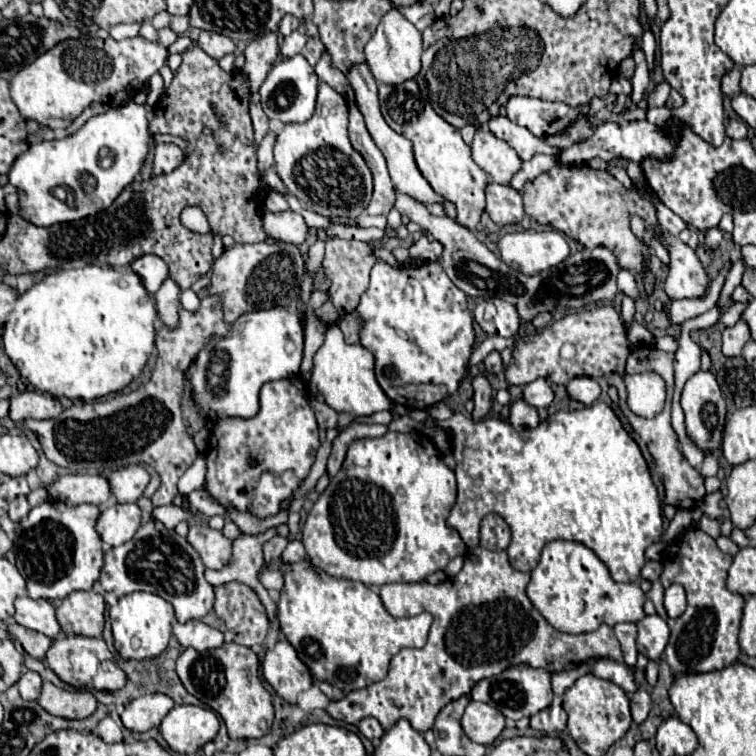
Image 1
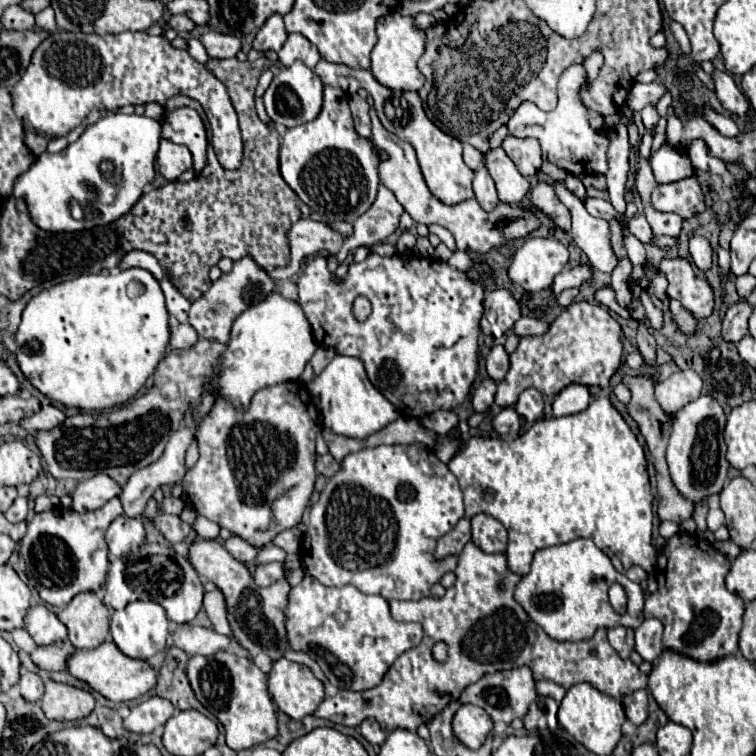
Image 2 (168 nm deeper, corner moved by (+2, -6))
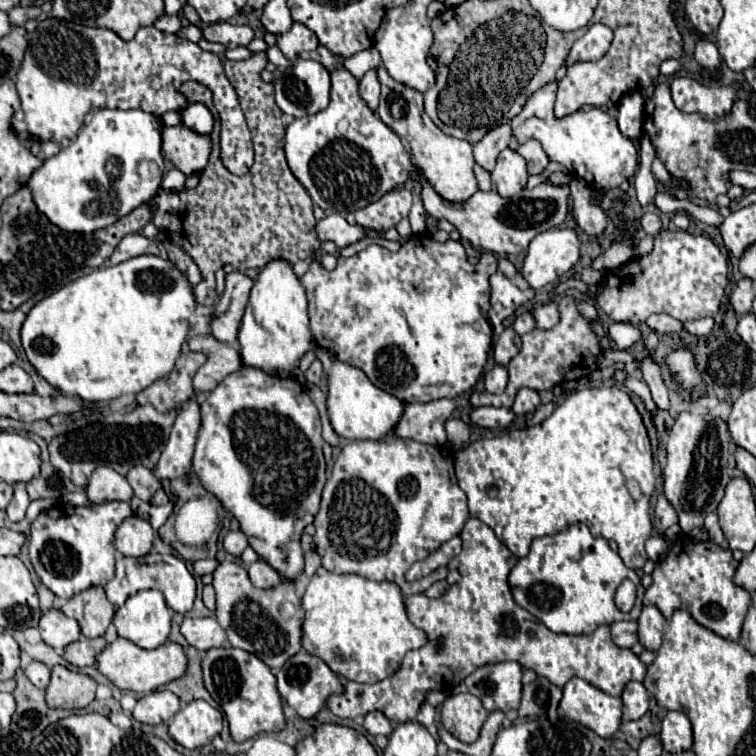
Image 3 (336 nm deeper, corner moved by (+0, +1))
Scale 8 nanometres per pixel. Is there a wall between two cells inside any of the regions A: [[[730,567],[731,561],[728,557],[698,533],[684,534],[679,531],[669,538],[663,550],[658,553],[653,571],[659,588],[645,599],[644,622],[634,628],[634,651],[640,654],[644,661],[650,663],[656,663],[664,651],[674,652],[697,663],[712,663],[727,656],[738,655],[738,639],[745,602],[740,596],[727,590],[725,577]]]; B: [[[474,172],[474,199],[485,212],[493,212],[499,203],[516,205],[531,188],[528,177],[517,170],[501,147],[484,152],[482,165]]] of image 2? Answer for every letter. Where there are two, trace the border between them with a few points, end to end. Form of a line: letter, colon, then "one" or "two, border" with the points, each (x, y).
A: two, border (644, 619), (656, 617), (662, 623), (661, 643), (664, 650)
B: two, border (482, 165), (494, 183), (500, 202)

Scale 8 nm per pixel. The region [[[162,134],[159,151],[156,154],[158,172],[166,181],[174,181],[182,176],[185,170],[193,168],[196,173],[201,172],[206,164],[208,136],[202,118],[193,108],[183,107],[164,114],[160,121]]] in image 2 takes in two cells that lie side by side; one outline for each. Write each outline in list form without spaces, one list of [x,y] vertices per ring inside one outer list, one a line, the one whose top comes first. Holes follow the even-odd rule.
[[[183,107],[164,114],[160,121],[161,139],[170,140],[174,144],[186,146],[193,158],[192,168],[201,172],[206,164],[208,136],[202,118],[193,108]]]
[[[162,139],[155,164],[158,165],[158,172],[166,181],[174,181],[179,179],[185,170],[192,168],[193,158],[186,146]]]

